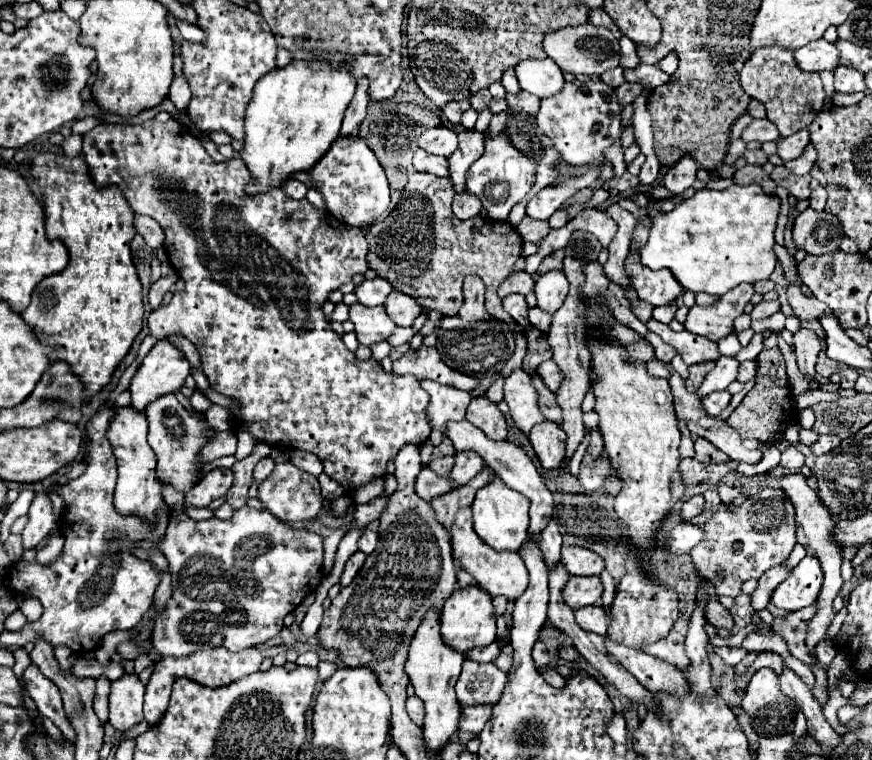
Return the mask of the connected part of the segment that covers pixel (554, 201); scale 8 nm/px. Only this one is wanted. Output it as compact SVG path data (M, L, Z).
M600 166L590 168L586 174L582 174L578 178L568 178L568 180L564 180L560 184L542 188L536 196L532 196L528 200L526 214L530 218L536 218L536 220L548 220L558 208L564 206L564 202L570 196L574 196L582 188L588 188L598 176L600 176Z

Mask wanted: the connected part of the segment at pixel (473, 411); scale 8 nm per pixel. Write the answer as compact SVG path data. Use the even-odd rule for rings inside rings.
M486 396L474 398L470 406L466 408L466 420L472 422L476 428L480 428L488 438L492 440L506 440L506 418L498 410L496 404L488 402Z

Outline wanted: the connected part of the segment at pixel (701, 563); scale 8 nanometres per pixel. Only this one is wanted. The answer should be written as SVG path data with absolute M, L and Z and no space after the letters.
M764 488L744 500L742 506L724 504L704 524L704 538L692 548L690 556L702 578L714 582L716 594L736 598L742 582L760 578L772 566L782 564L796 544L794 506L782 490Z

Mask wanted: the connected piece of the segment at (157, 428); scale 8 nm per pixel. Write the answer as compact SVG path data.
M168 394L168 396L154 400L146 408L146 418L148 418L148 424L150 424L148 444L158 458L156 476L160 480L160 484L168 484L174 490L186 494L192 486L196 486L200 482L202 462L200 462L198 456L200 456L200 450L204 448L204 444L212 436L216 436L216 432L208 426L208 422L204 418L196 418L194 410L186 410L176 400L174 394Z

